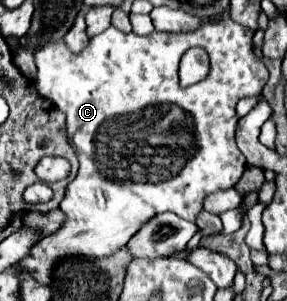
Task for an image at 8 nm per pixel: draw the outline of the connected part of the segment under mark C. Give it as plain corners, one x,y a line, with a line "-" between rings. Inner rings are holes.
224,18
216,24
204,24
202,28
198,28
196,32
190,32
190,34
168,34
168,32
154,32
154,34
148,34
148,36
138,36
134,32
130,34
124,34
120,30
116,30
114,26
110,26
108,30
104,30
102,34
94,36
86,50
82,50
82,54
72,54
68,50
68,46
64,42
44,42
36,48
36,90
40,96
44,98
50,98
58,110
62,110
66,114
66,136
80,160
80,170
78,170
78,176
70,182
70,188
66,188
66,196
64,200
60,202
60,210
68,216
64,226
52,234
52,236
46,236
42,242
38,242
34,246
34,250
22,258
20,266
26,268
40,284
50,284
50,276
52,276
52,270
54,270
54,264
66,256
94,256
94,258
104,258
104,256
110,256
112,252
120,250
140,228
142,228
142,222
148,222
148,218
154,218
154,214
160,214
160,212
174,212
186,220
194,220
196,214
202,210
202,200
204,196
216,192
216,190
228,190
232,186
236,186
236,182
242,178
244,170
246,170
246,160
242,158
242,152
238,150
236,146
236,126
238,126
238,116
236,116
236,102
244,96
252,96
252,94
260,94
264,84
268,82
268,68
266,64
262,62
262,58
258,58
254,54
254,44
252,44
252,36
254,36
254,30
246,28
246,26
240,26
236,24
232,18
-
192,46
200,46
208,52
210,56
210,74
208,78
204,78
202,82
194,84
194,86
188,86
188,88
180,88
178,84
178,62
182,58
182,54
186,52
186,48
192,48

